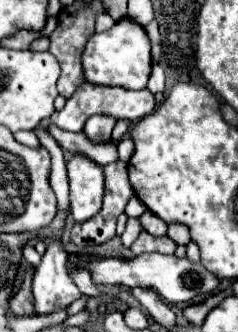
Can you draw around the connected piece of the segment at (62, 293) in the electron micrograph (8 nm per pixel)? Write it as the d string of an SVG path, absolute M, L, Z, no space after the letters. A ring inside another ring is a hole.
M53 236L33 276L35 310L39 314L49 314L49 312L67 308L81 296L79 288L73 284L73 280L65 272L67 256L69 254L65 252L61 238Z

